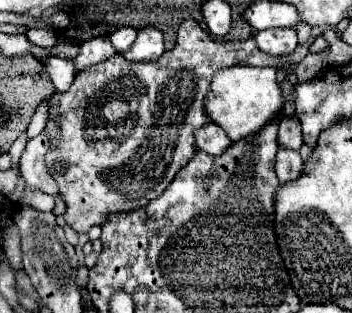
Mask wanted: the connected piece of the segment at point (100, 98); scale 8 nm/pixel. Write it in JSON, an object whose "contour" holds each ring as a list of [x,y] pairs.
{"contour":[[[184,20],[178,28],[178,40],[176,40],[176,46],[162,54],[156,62],[128,62],[124,60],[120,54],[110,58],[110,60],[104,60],[102,64],[94,64],[94,68],[86,68],[82,72],[78,72],[74,76],[74,82],[72,86],[62,92],[62,96],[58,96],[58,100],[50,100],[50,112],[48,112],[48,124],[46,124],[46,134],[48,134],[48,140],[50,140],[50,146],[48,146],[48,152],[46,152],[46,168],[48,172],[54,176],[54,180],[58,182],[58,188],[60,188],[60,196],[66,204],[66,224],[72,226],[78,234],[80,232],[88,232],[92,226],[100,226],[106,222],[106,218],[112,214],[112,212],[130,212],[130,210],[136,210],[136,208],[142,208],[146,206],[150,200],[158,198],[166,188],[168,184],[174,180],[176,172],[188,164],[188,160],[194,156],[196,152],[196,144],[194,144],[194,130],[202,128],[204,124],[208,124],[208,116],[204,112],[204,106],[202,106],[202,100],[204,96],[208,94],[210,90],[210,82],[212,82],[212,76],[216,70],[220,68],[228,68],[228,66],[236,66],[236,64],[250,64],[250,66],[272,66],[272,68],[280,68],[284,70],[286,74],[292,74],[296,70],[296,66],[292,66],[286,58],[276,58],[276,56],[266,56],[258,46],[256,46],[256,40],[254,36],[250,36],[248,40],[244,42],[218,42],[218,40],[212,40],[212,36],[200,28],[200,24],[196,20]]]}

